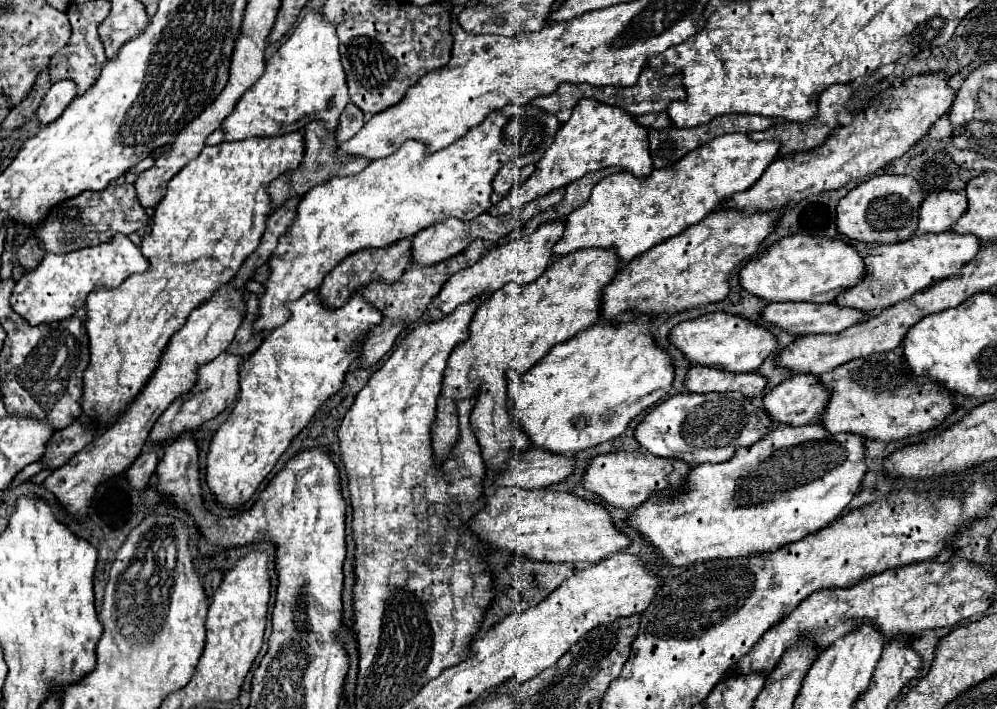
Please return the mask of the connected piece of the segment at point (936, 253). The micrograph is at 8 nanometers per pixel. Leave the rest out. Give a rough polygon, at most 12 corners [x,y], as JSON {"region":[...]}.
{"region":[[954,231],[872,247],[836,303],[882,311],[958,271],[980,239]]}

